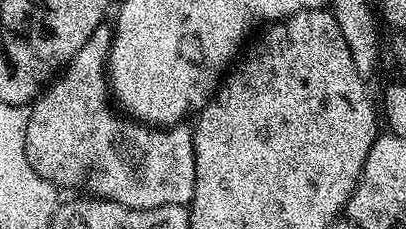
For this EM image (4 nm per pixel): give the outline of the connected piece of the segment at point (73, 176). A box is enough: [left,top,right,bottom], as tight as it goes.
[26,24,196,209]

